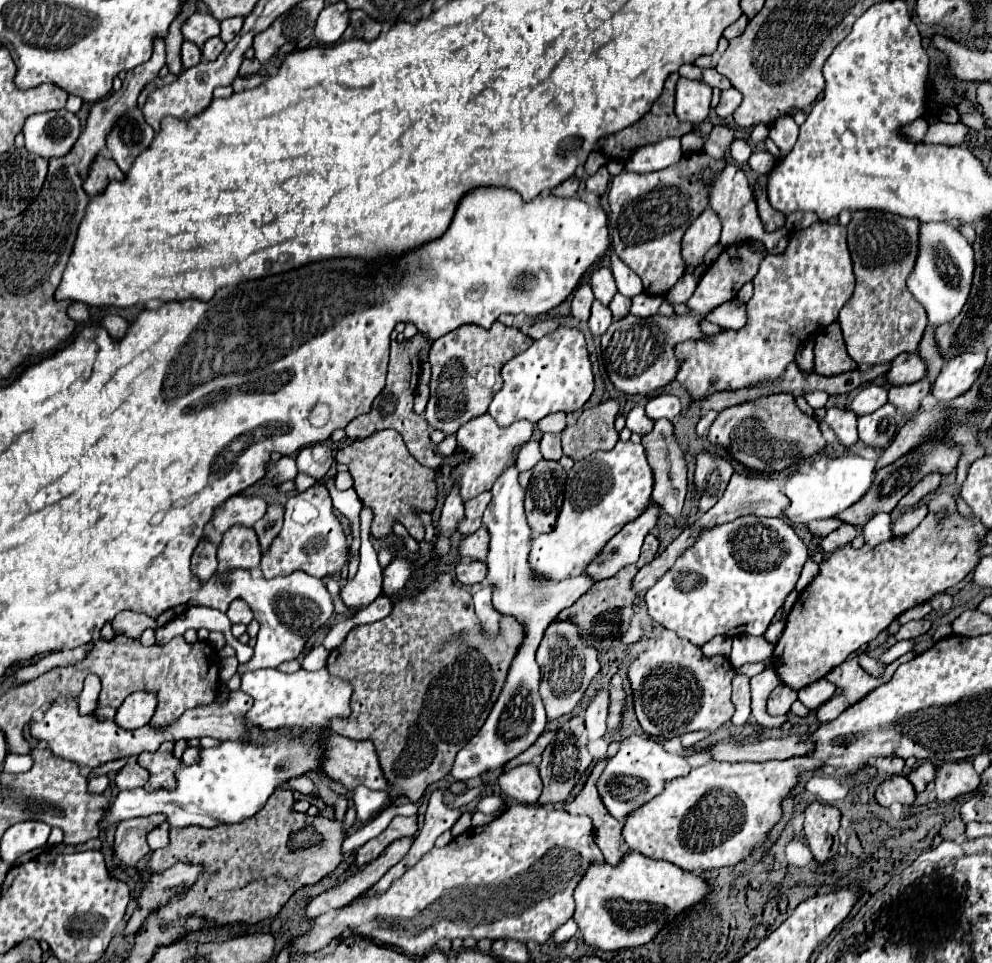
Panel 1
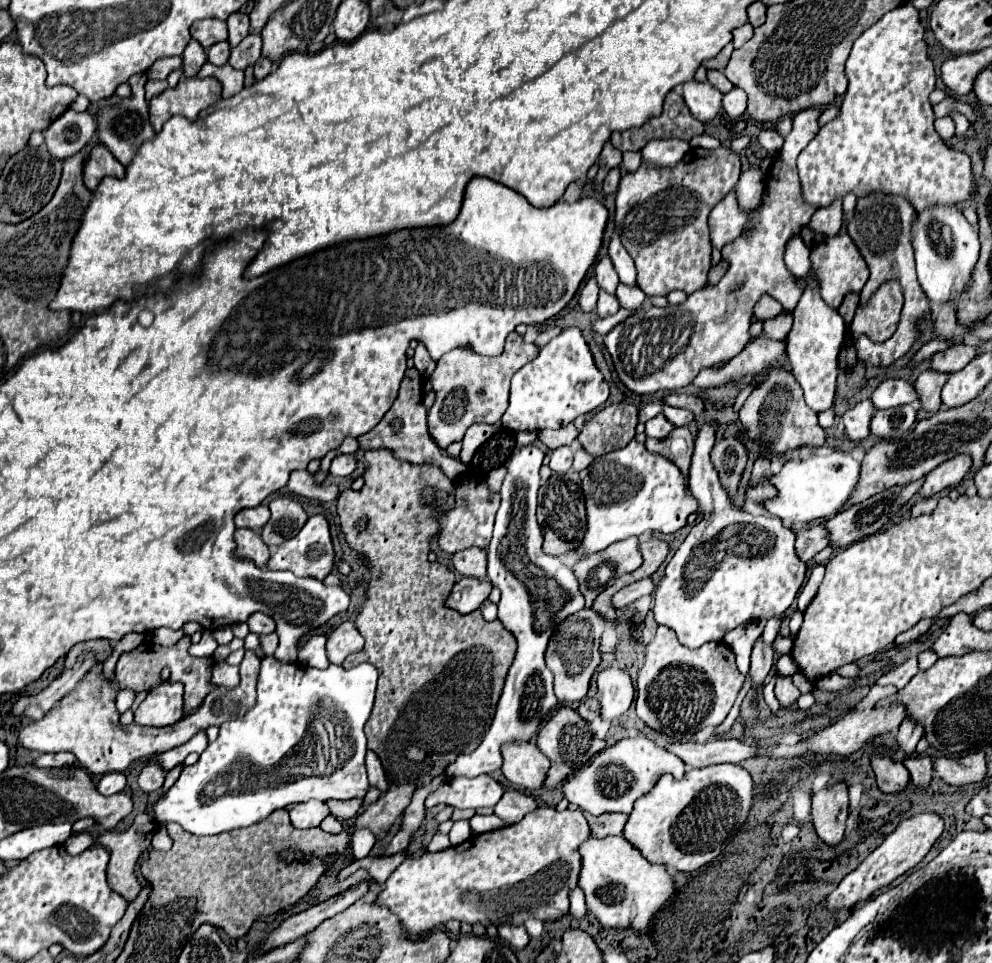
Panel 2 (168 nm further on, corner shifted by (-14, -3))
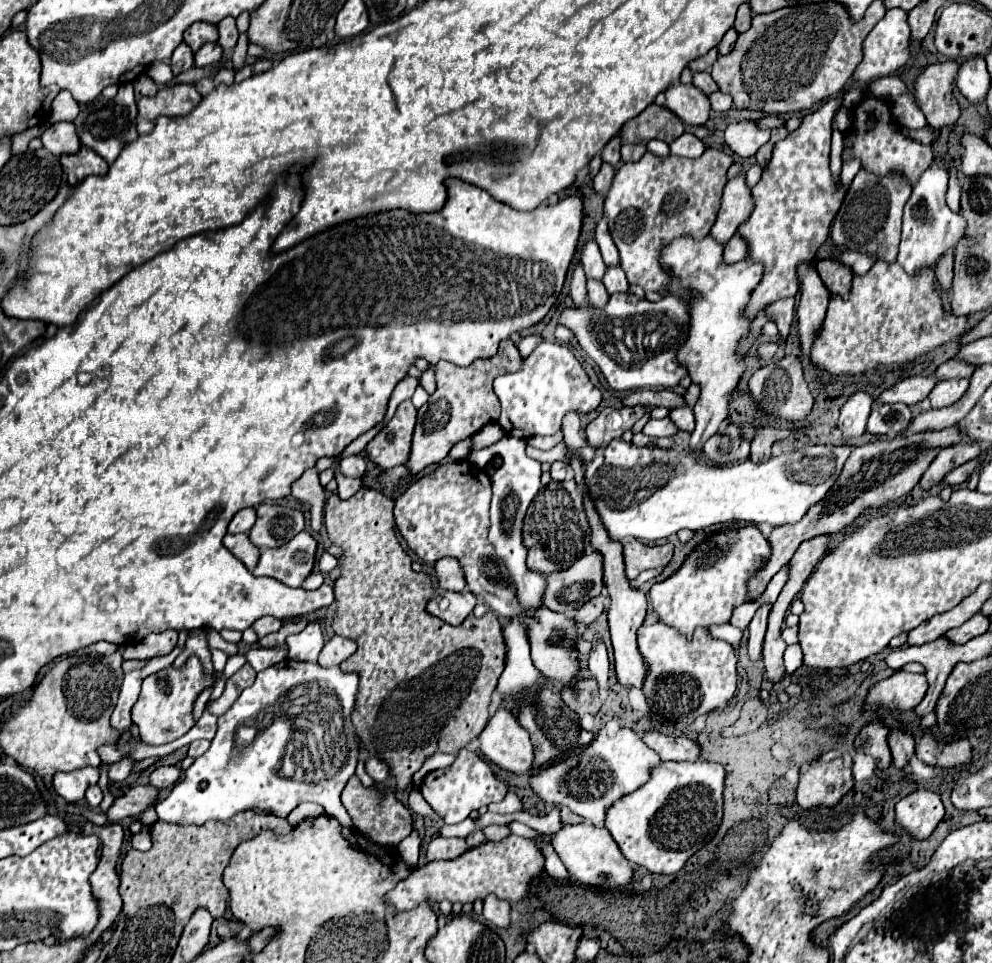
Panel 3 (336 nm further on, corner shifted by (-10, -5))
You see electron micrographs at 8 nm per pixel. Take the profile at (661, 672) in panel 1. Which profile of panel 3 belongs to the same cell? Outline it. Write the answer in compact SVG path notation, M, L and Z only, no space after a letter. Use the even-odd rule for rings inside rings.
M656 622L650 626L642 626L638 630L638 648L646 664L646 678L642 684L642 692L650 706L650 718L660 726L674 726L676 722L692 722L702 714L716 712L718 708L726 708L732 696L736 694L736 654L734 648L722 640L716 640L706 630L698 630L694 640L688 642L670 626Z

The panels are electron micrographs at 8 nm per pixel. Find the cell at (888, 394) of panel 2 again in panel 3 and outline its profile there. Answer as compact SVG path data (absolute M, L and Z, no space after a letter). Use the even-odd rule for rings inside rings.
M914 376L914 378L904 378L900 382L896 382L894 386L890 386L888 390L884 390L880 396L878 396L878 402L880 404L896 404L896 402L902 402L906 406L914 406L918 404L920 400L924 400L932 388L936 386L936 378L932 376Z

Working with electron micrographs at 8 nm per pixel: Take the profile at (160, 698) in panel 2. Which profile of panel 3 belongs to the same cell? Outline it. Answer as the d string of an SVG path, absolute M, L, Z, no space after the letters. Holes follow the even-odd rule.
M192 656L180 670L164 668L158 674L148 676L142 682L142 694L132 708L132 722L138 724L140 736L150 746L160 746L184 736L192 726L192 706L198 694L214 682L214 676L206 676L202 664L196 656Z

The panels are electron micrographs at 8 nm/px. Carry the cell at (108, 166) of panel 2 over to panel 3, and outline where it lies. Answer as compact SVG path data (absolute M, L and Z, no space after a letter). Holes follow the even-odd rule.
M82 146L78 154L70 154L70 156L62 156L60 164L64 168L64 174L68 178L70 186L80 184L86 176L106 176L108 174L108 164L104 162L104 158L100 158L94 150Z

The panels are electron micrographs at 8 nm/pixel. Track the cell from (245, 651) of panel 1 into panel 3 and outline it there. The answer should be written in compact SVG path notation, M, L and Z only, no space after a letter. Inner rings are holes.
M284 660L258 672L256 682L240 694L224 716L218 718L218 732L206 754L196 758L182 780L172 786L168 798L156 804L158 820L178 826L202 826L210 820L226 822L242 810L272 810L276 816L288 816L298 804L316 802L324 806L326 814L336 818L342 828L356 832L352 818L342 806L340 794L354 776L360 756L352 724L358 688L360 676L356 672L342 672L338 666L322 668L320 664Z

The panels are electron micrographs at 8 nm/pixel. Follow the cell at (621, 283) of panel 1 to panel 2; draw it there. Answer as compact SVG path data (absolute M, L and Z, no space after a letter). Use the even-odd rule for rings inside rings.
M614 234L610 238L610 244L608 244L608 256L620 276L620 282L622 284L636 284L636 268L634 268L634 262L632 258L628 256L626 248L622 246L618 234Z

